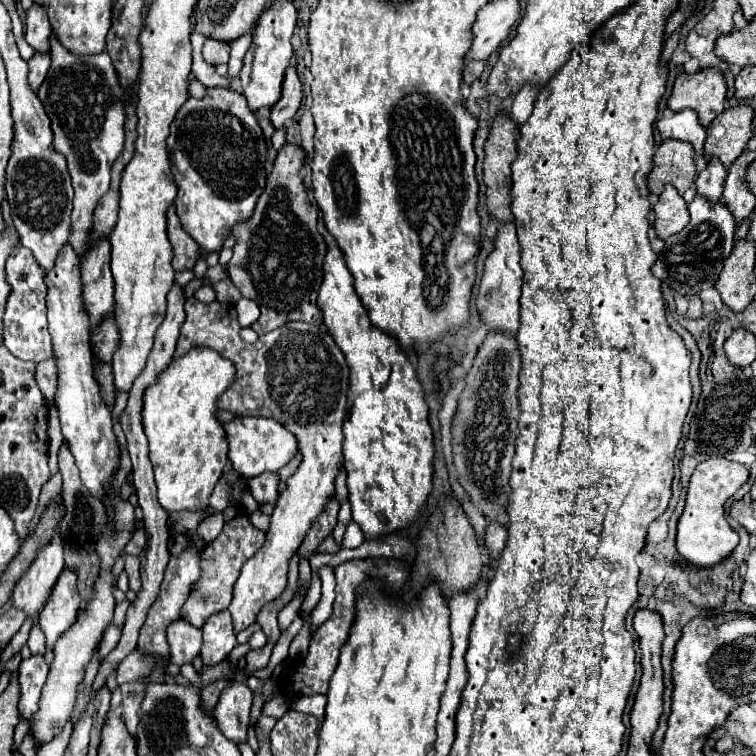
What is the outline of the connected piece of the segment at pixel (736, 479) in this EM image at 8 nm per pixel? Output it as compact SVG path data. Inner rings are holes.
M722 456L708 458L700 462L690 478L686 506L678 520L678 536L676 548L680 556L684 556L690 564L696 566L714 566L720 564L738 544L738 534L726 520L724 504L726 500L738 492L748 480L748 468L738 462L730 462Z

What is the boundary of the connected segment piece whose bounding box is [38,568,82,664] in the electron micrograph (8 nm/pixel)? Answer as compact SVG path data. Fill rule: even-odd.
M64 570L60 574L60 578L56 580L56 586L52 588L52 594L48 598L48 602L44 604L44 608L38 614L38 624L42 628L42 632L46 634L46 662L52 662L52 648L56 638L60 638L60 634L64 630L68 630L68 626L72 626L72 620L76 620L78 608L82 604L82 598L78 594L76 588L76 570Z

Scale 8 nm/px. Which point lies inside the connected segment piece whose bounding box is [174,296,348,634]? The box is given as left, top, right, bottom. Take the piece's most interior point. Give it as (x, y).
(308, 392)

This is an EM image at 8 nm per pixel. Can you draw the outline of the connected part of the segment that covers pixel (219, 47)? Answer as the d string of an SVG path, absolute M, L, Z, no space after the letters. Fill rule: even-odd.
M206 40L204 42L204 48L202 48L202 58L206 62L228 62L228 52L230 48L222 42L216 42L216 40Z

